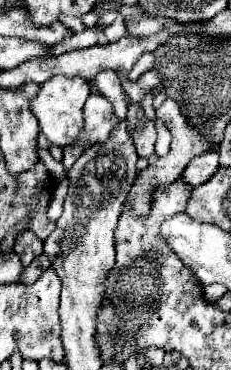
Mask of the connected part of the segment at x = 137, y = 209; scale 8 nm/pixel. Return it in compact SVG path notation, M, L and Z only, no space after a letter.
M166 99L166 101L162 103L162 107L156 109L156 117L158 117L158 119L168 127L168 131L172 133L172 145L170 145L168 155L158 157L152 165L148 165L144 171L138 173L138 177L136 177L136 181L134 181L132 189L130 189L128 203L130 203L130 207L132 207L132 213L138 215L138 217L150 213L150 207L152 207L152 199L154 199L154 191L156 191L156 189L174 183L174 181L182 175L182 171L186 169L186 165L188 165L188 161L190 161L192 157L202 155L202 153L206 153L206 151L212 147L212 143L208 141L208 137L200 135L196 129L192 129L192 127L186 123L186 119L180 115L180 107L178 107L172 99Z

